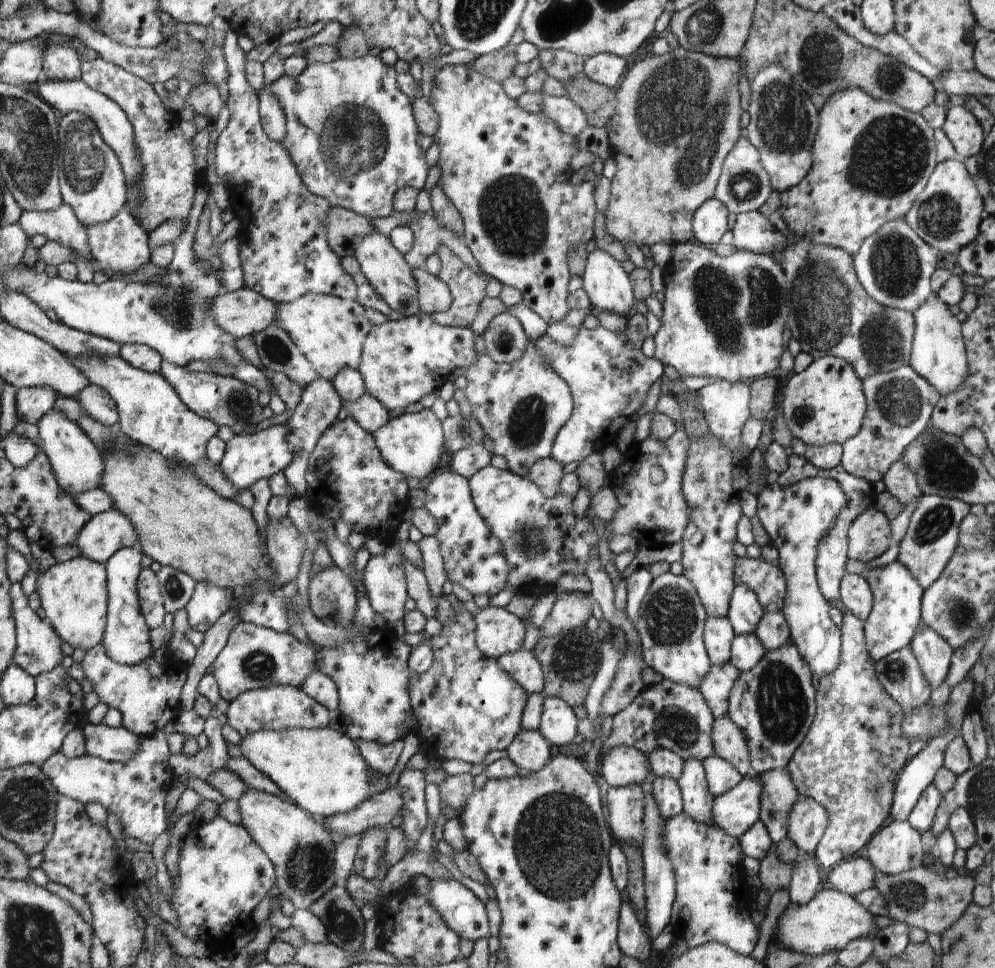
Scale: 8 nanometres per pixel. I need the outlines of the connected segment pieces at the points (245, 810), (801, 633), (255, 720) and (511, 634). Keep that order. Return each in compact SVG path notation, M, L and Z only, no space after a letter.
M248 789L240 798L239 811L241 814L241 824L247 827L251 837L259 844L264 854L272 861L275 868L275 884L280 890L280 898L287 898L297 909L308 909L313 902L324 897L334 886L334 844L330 840L330 834L312 820L312 815L308 811L296 806L294 802L284 800L264 791Z
M808 477L790 486L766 485L757 498L758 520L779 552L779 565L788 579L783 613L791 639L818 680L839 668L842 658L842 631L832 622L830 604L819 590L815 558L819 542L847 505L847 496L836 479Z
M288 685L263 688L239 694L229 702L226 710L227 724L232 726L243 739L246 735L260 731L279 731L282 729L313 729L330 726L332 712L323 704L316 702L301 688Z
M486 606L479 609L475 622L480 622L480 634L475 634L475 641L480 642L479 649L484 650L488 658L497 659L503 654L523 649L524 620L504 607Z

